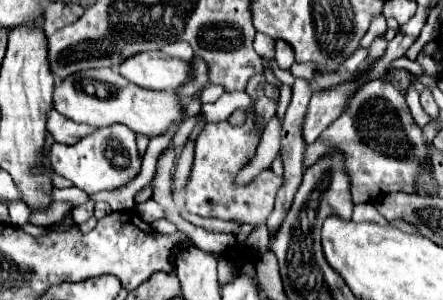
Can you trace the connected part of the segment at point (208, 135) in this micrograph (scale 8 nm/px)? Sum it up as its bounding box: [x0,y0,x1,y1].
[184,121,283,257]

